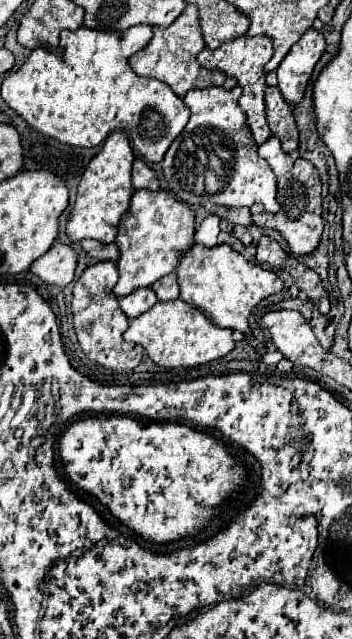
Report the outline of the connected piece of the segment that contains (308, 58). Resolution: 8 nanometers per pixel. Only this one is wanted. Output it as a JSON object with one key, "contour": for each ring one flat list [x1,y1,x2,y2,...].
{"contour":[[308,29,302,39,290,49,278,67,278,89,282,91,286,103,298,105,304,97,310,75,326,49,326,39,322,31]]}

